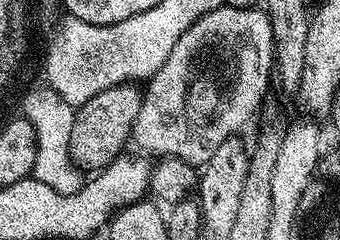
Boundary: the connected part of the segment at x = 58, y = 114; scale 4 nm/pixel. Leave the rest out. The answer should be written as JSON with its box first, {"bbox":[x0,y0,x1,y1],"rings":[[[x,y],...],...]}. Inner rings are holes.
{"bbox":[21,87,85,194],"rings":[[[36,87],[34,91],[28,91],[21,100],[22,115],[35,127],[35,167],[34,179],[45,182],[45,186],[51,186],[61,194],[71,194],[78,190],[85,182],[84,173],[78,164],[71,159],[69,150],[69,134],[75,108],[61,94],[57,94],[51,87]],[[83,175],[83,176],[82,176]]]}

